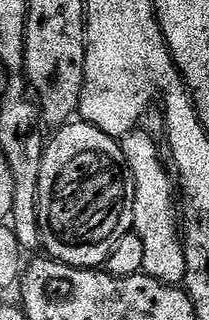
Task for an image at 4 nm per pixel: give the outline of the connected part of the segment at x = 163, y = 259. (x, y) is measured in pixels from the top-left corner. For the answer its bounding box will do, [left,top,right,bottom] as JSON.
[120,131,186,287]

